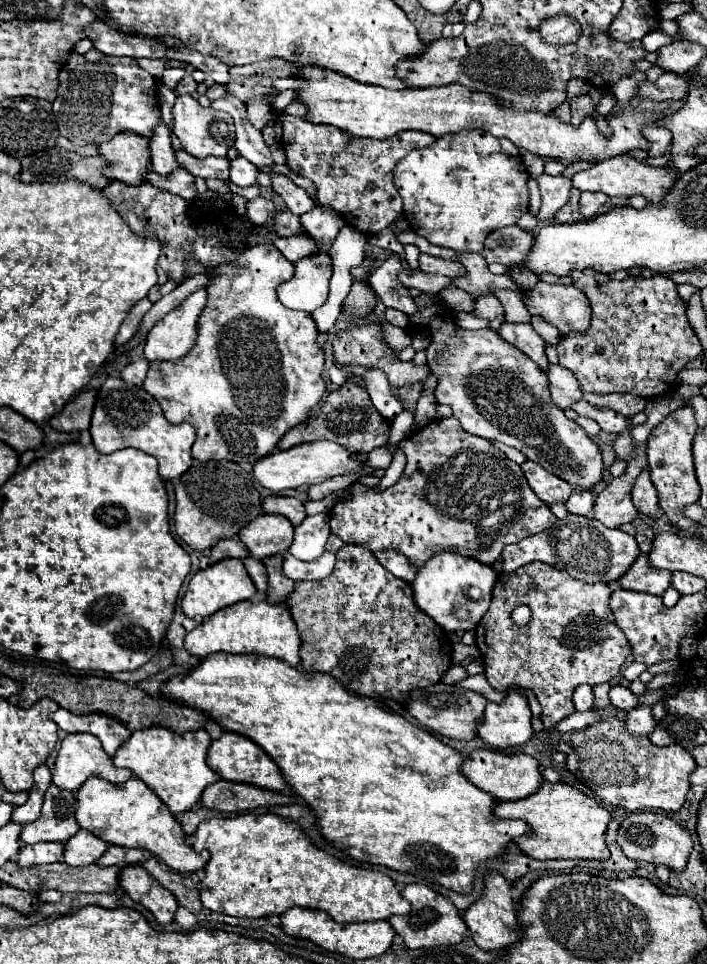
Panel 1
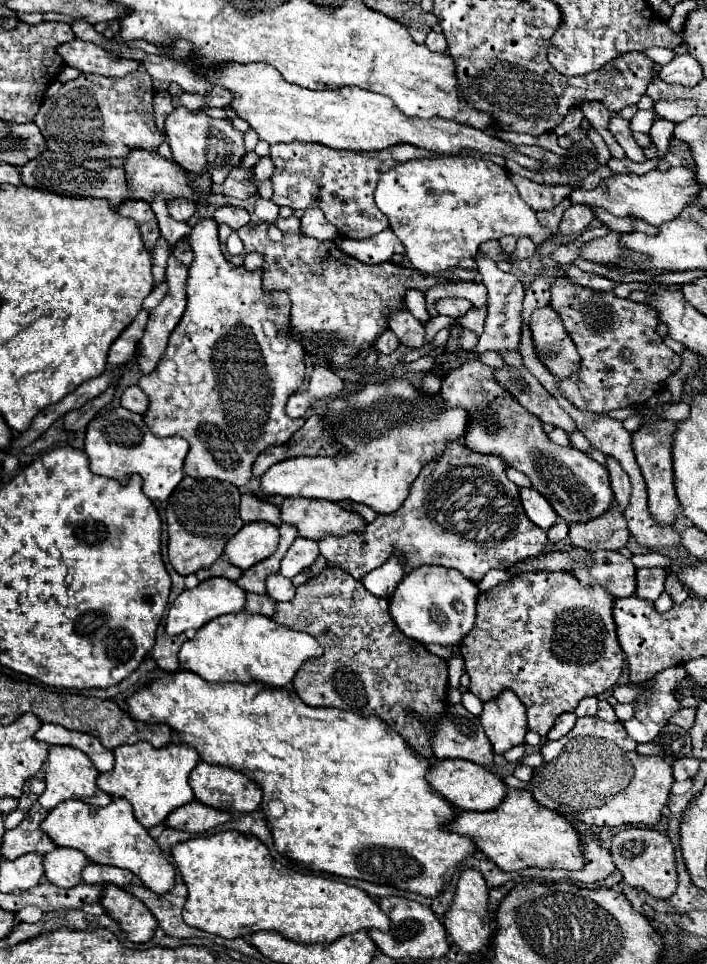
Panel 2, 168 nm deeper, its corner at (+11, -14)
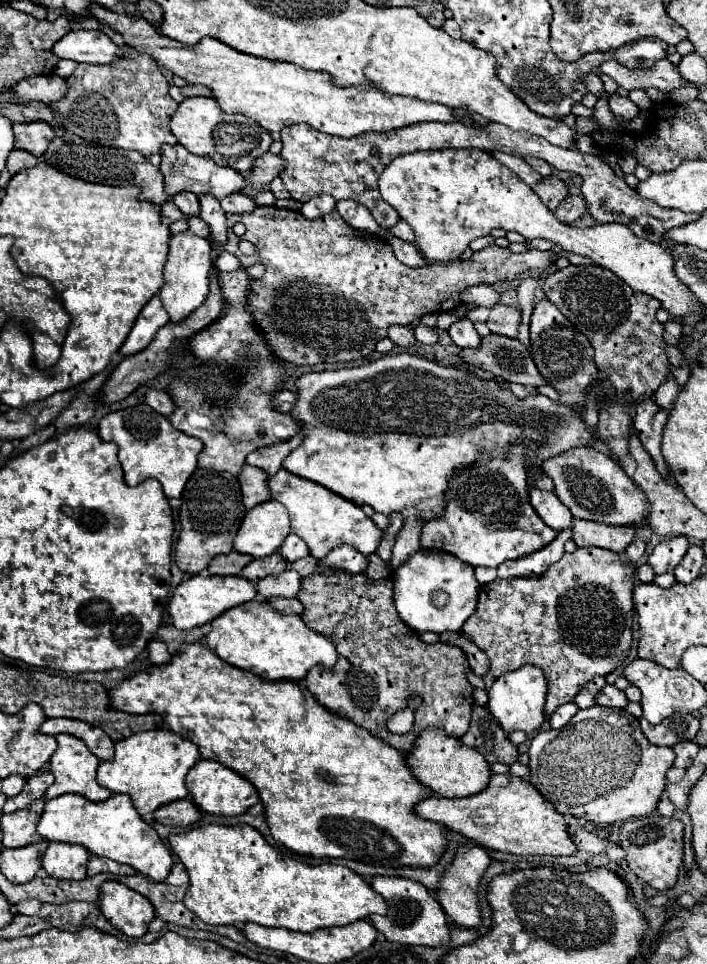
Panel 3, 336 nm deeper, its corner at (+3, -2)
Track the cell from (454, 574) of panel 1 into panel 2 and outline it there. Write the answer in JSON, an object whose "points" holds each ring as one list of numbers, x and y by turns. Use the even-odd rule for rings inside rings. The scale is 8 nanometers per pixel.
{"points":[[419,566,401,580,401,584,389,600,389,608,393,620,397,622,397,628,405,636,421,644,435,642,453,648,461,644,461,640,471,632,475,624,477,596,477,584,465,578,461,572,445,566]]}

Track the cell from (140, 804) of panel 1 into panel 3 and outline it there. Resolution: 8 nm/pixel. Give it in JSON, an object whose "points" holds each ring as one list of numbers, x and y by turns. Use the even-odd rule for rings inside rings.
{"points":[[77,794,57,796,45,802,37,832,49,842,69,842,85,846,91,854,127,864,155,882,165,880,173,866,171,852,163,846,157,832,141,820,129,796,111,794,111,798,105,802,91,802]]}

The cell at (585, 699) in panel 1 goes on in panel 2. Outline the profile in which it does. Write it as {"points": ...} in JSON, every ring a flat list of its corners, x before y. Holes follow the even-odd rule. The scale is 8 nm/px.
{"points":[[569,712,569,714,561,714,561,716,557,718,557,722,555,722,555,726,549,730,547,738,549,738,549,740,563,738,563,736,575,726,575,720,577,720,577,716,575,716,573,712]]}

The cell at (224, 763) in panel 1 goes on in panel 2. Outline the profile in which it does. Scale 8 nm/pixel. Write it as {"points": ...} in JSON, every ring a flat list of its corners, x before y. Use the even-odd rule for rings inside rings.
{"points":[[199,762,191,774,189,774,189,784,195,792,195,798,207,806,213,806,217,810,225,810,231,814,237,812,253,812,261,806,261,788,241,772,227,768,227,766,217,766,209,762]]}

